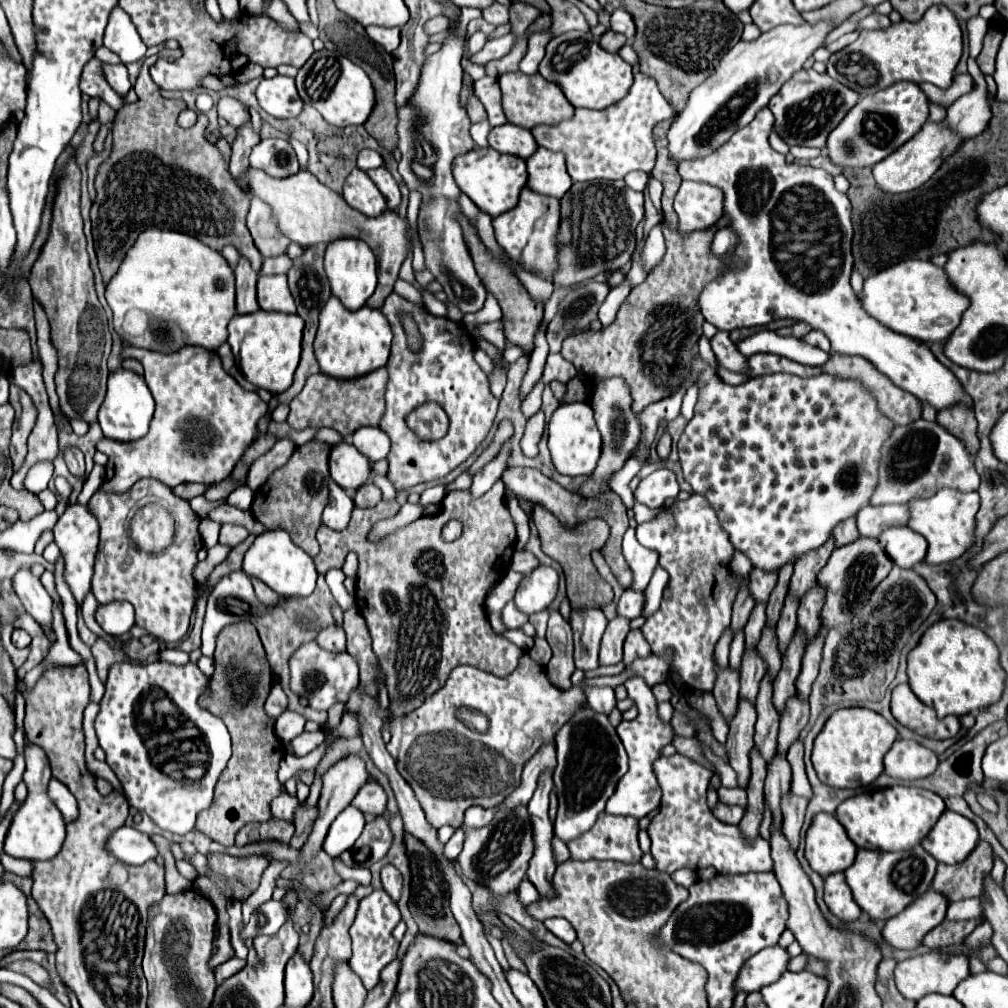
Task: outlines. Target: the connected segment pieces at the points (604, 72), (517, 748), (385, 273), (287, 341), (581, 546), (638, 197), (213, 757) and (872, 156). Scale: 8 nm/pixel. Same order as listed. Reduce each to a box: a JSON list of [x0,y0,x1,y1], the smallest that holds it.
[[538,32,632,108],[386,652,586,828],[240,166,410,308],[228,310,304,394],[532,504,614,608],[552,180,644,288],[94,660,230,836],[826,82,928,168]]

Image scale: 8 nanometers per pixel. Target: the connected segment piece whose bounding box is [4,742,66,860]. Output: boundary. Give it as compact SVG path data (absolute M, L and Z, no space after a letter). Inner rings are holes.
M26 742L24 758L26 762L24 782L28 786L28 798L24 800L24 804L20 806L20 810L16 812L16 816L14 816L12 824L10 824L10 830L8 830L6 840L4 840L4 852L14 856L14 858L48 860L48 858L54 858L60 852L60 848L62 848L66 822L60 816L60 812L54 806L54 802L46 794L46 786L48 786L48 782L52 778L46 752L40 746L36 746L32 742Z

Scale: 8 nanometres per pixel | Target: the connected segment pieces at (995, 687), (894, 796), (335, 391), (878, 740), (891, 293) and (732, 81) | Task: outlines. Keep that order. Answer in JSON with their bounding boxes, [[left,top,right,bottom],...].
[[908,620,1006,718],[836,786,944,852],[288,366,388,438],[812,708,898,788],[860,260,968,342],[666,22,834,166]]

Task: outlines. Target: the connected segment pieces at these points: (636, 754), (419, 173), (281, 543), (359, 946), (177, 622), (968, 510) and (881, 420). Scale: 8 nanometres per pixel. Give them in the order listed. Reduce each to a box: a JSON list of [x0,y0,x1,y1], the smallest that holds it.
[[606,676,674,818],[398,32,486,314],[242,530,318,598],[348,890,400,990],[88,480,204,642],[908,488,978,564],[680,354,896,572]]

